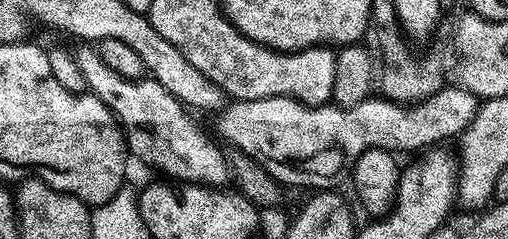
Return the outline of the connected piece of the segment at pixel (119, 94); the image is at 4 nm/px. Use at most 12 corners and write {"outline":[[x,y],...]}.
{"outline":[[73,57],[134,159],[175,182],[228,183],[224,153],[161,82]]}

